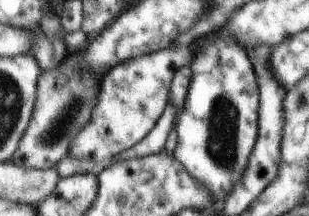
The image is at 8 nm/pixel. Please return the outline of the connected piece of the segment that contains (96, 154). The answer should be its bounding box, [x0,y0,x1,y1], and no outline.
[70,43,194,161]

